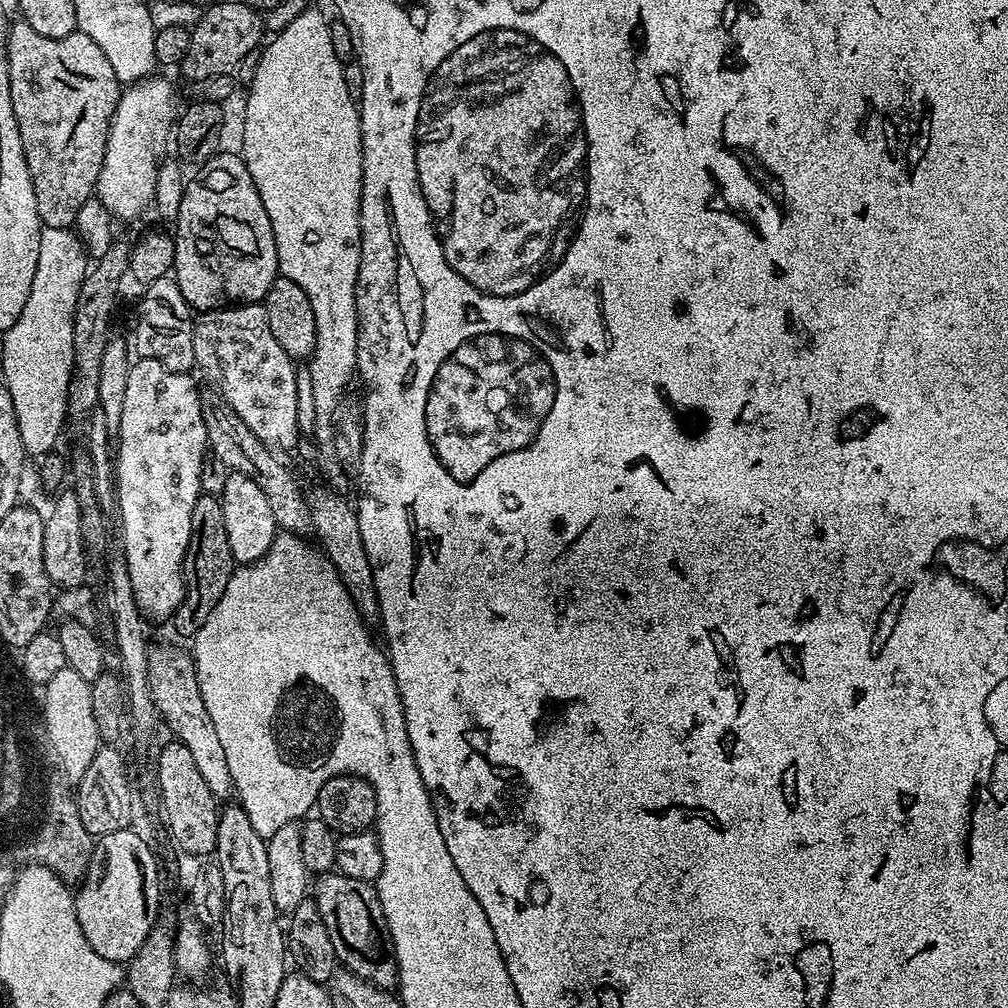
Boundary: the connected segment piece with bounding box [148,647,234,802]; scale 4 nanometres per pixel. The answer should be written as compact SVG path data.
M153 647L148 654L149 690L153 696L159 719L168 723L175 739L190 750L198 771L202 773L206 786L215 794L217 801L224 802L233 795L230 766L226 763L226 753L222 750L222 742L214 730L214 722L210 722L210 714L206 710L206 702L202 702L202 690L198 686L196 662L191 651L183 652L180 648Z

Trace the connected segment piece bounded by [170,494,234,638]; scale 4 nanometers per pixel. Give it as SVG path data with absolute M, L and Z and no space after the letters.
M200 495L194 502L194 514L190 514L190 542L184 555L184 597L172 617L171 627L176 627L180 636L195 638L198 630L210 618L226 582L230 582L234 571L234 561L230 554L230 541L226 539L226 522L222 519L222 506L214 496Z

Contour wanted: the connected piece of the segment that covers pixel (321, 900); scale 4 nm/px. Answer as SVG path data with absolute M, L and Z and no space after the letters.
M333 870L315 877L314 899L318 914L322 914L322 922L326 922L326 931L330 933L330 942L334 942L334 954L343 971L352 972L375 988L395 989L396 955L392 953L392 939L375 887L367 880L343 876Z

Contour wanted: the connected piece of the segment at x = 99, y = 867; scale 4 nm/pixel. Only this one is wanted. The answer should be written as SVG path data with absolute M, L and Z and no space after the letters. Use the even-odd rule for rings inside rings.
M125 832L109 837L102 846L92 849L88 870L74 892L78 926L82 926L86 942L94 946L94 954L102 954L102 958L121 966L134 958L158 922L156 910L160 906L160 876L156 873L156 856L152 853L152 846L148 840L141 843Z

